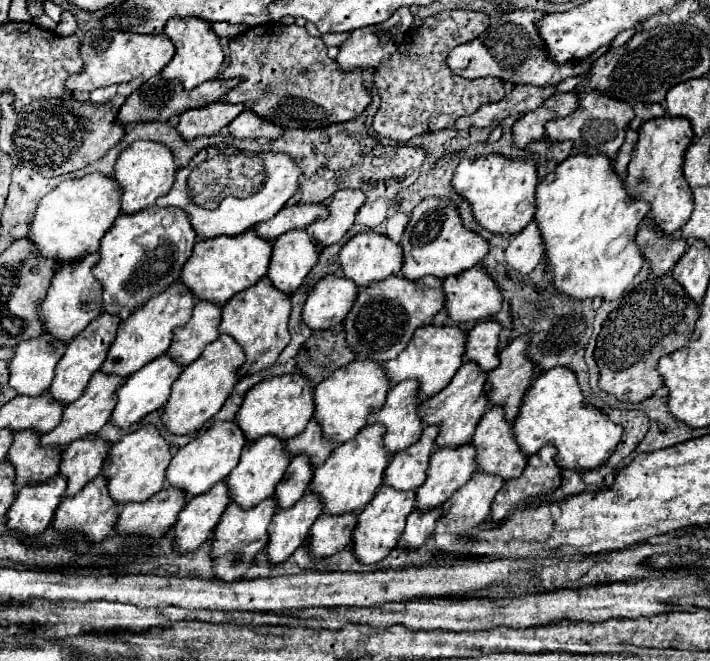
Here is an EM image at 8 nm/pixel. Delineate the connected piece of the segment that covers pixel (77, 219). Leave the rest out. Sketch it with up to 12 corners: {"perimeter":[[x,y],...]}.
{"perimeter":[[98,172],[40,200],[28,238],[64,264],[98,252],[120,214]]}

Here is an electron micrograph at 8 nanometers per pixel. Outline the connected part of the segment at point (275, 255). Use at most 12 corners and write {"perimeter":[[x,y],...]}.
{"perimeter":[[308,234],[274,240],[268,278],[284,294],[296,292],[318,260]]}

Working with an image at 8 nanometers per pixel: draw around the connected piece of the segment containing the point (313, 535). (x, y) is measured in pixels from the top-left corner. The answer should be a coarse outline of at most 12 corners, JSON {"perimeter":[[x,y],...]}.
{"perimeter":[[318,516],[308,536],[316,560],[350,548],[356,516]]}

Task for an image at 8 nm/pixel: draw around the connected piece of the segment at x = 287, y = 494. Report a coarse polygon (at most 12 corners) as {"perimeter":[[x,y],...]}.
{"perimeter":[[290,460],[276,484],[278,508],[292,508],[312,480],[308,460]]}

